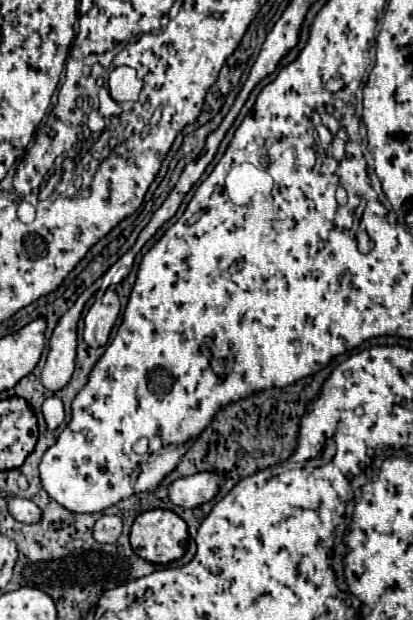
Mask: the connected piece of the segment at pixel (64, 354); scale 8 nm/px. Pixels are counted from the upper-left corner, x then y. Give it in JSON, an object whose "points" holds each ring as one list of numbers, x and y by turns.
{"points":[[80,298,76,304,60,318,58,326,52,332,50,338,50,352,42,370,42,384,50,392,62,390,74,372,74,362,76,362,76,324,80,320,84,306]]}

